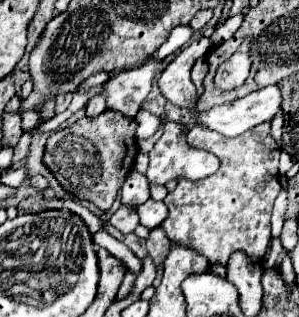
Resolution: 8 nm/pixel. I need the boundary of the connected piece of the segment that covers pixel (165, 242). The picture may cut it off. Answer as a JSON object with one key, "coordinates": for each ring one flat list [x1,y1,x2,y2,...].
{"coordinates":[[153,228,149,238,147,238,147,252,153,258,155,266,157,266,157,280,153,282,153,286,159,286,159,276,161,276,161,264,169,252,169,244,171,240,165,236,163,228]]}

